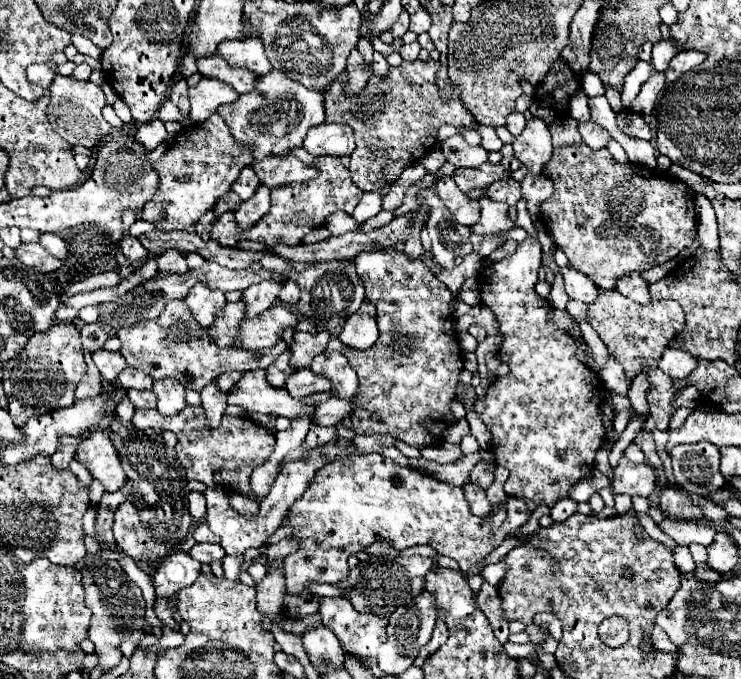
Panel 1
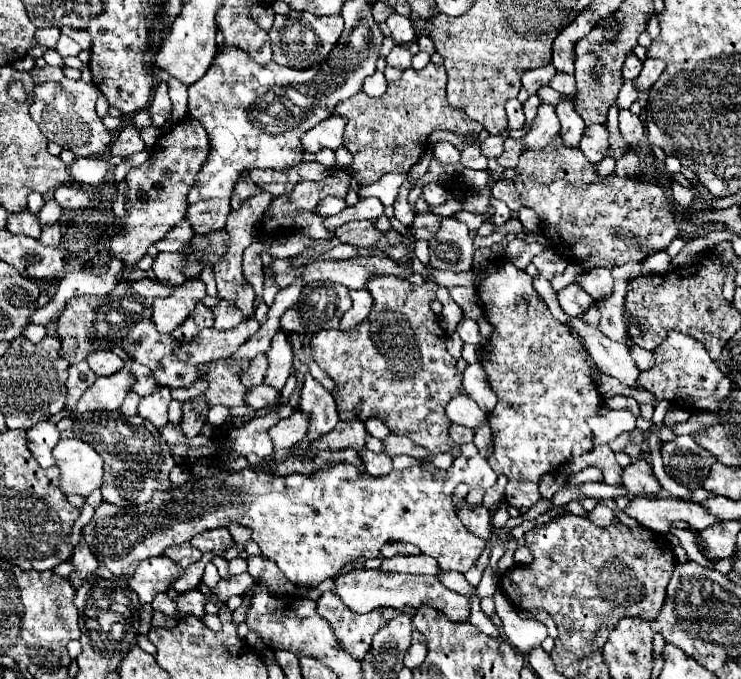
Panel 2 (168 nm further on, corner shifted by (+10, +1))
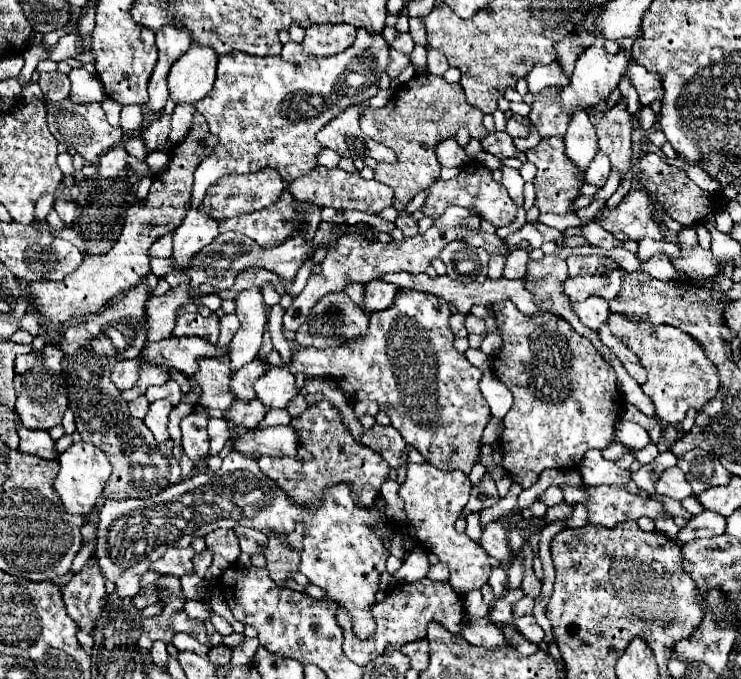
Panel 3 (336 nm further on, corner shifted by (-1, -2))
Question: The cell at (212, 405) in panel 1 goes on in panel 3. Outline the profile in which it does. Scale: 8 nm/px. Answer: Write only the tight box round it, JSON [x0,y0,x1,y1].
[180,406,210,462]

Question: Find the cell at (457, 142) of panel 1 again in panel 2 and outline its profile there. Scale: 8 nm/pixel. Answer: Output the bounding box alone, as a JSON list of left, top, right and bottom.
[433,141,461,165]

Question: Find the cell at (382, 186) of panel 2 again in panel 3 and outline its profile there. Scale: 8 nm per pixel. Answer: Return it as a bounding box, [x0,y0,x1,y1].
[286,166,394,214]

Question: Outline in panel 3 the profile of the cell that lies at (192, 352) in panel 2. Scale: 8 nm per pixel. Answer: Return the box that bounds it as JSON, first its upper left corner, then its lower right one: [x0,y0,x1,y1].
[142,336,230,376]

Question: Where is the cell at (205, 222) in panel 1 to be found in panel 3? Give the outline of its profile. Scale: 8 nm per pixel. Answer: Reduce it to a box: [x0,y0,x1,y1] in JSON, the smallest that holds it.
[150,234,172,258]

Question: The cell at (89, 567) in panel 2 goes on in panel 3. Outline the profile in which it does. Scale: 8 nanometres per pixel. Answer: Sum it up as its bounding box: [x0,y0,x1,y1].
[62,562,106,632]

